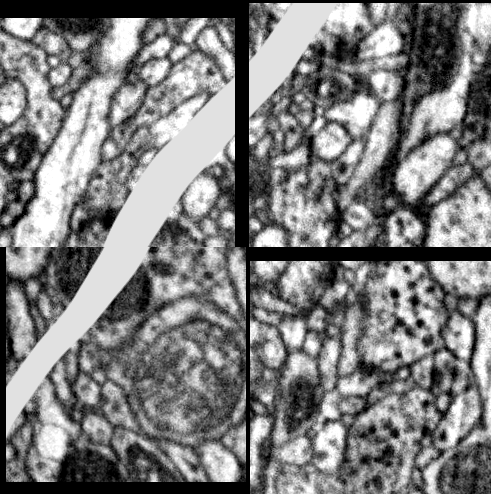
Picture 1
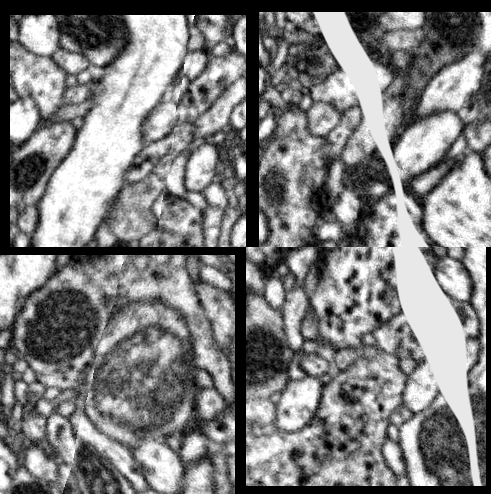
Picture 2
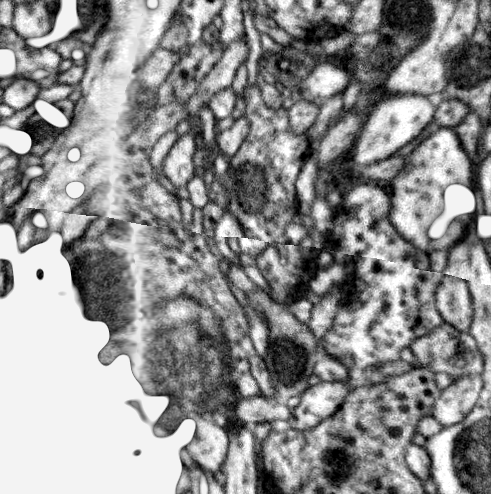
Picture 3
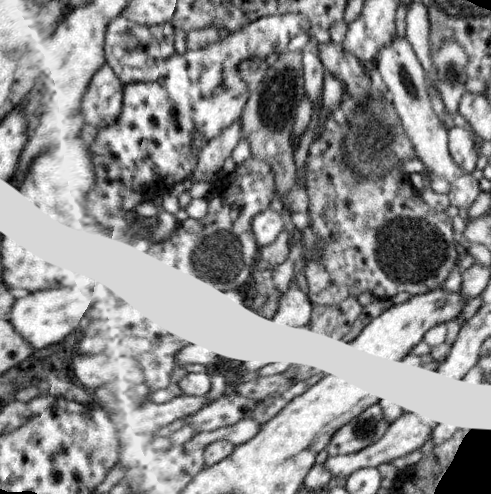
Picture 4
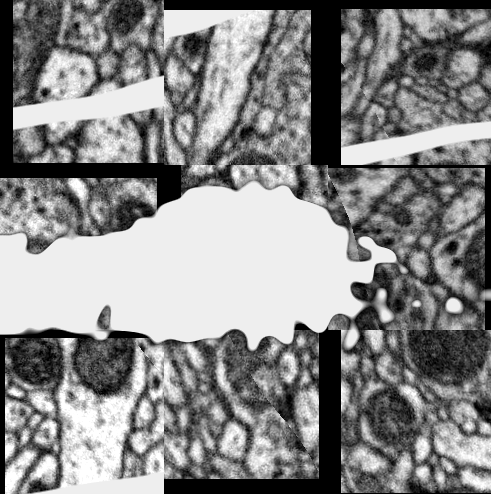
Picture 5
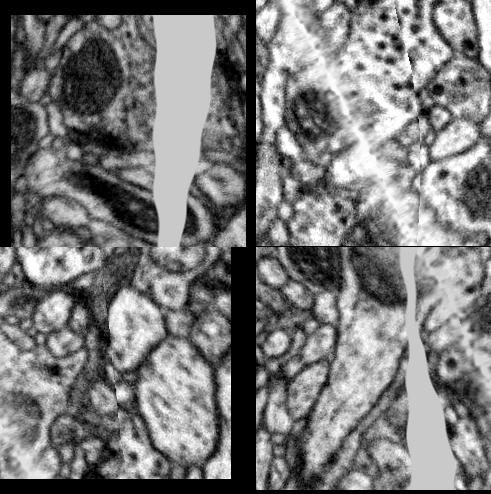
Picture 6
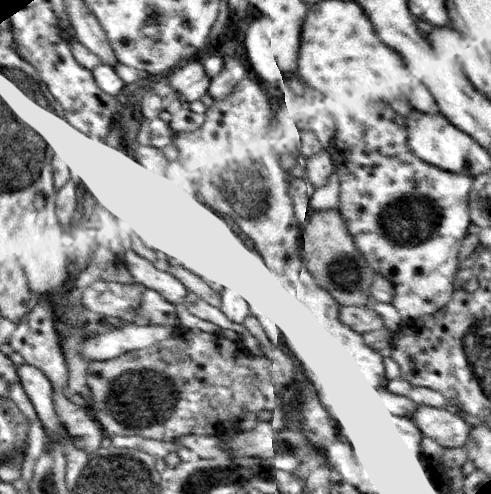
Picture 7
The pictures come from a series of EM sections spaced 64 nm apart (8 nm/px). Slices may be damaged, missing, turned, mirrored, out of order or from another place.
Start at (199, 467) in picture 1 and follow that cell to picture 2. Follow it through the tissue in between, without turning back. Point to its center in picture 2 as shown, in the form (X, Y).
(59, 435)

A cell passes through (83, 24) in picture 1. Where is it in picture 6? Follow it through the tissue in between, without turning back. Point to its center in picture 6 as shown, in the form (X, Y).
(309, 256)

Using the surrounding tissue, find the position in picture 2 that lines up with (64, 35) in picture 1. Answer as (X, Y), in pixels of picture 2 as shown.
(86, 53)

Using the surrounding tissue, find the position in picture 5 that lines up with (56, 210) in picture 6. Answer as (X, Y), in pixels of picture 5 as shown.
(479, 483)

